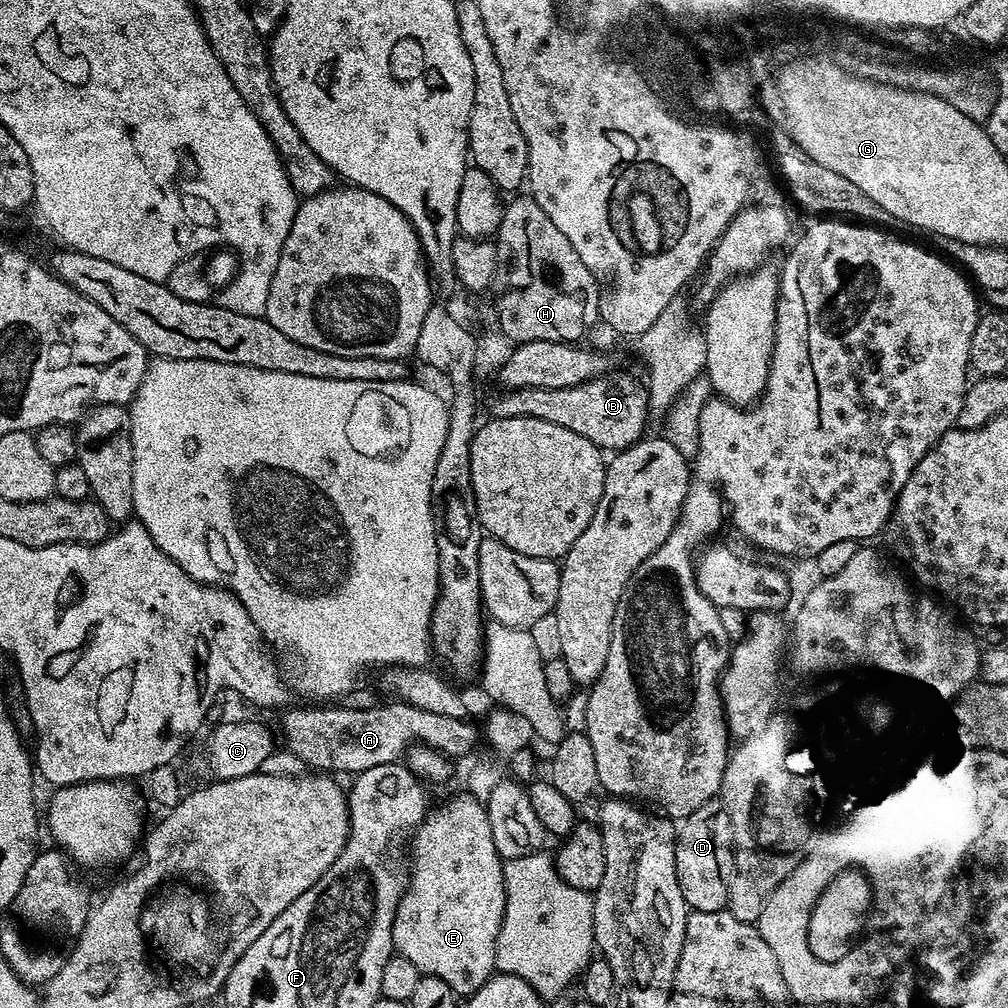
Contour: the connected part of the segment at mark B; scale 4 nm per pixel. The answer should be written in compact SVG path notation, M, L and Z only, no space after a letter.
M609 371L586 384L570 386L569 388L513 388L501 391L501 396L488 408L487 415L492 418L542 418L542 422L554 422L558 426L566 426L574 430L574 434L588 436L601 450L619 450L636 444L645 435L644 427L648 424L650 411L648 407L648 389L643 383L639 384L628 372Z

